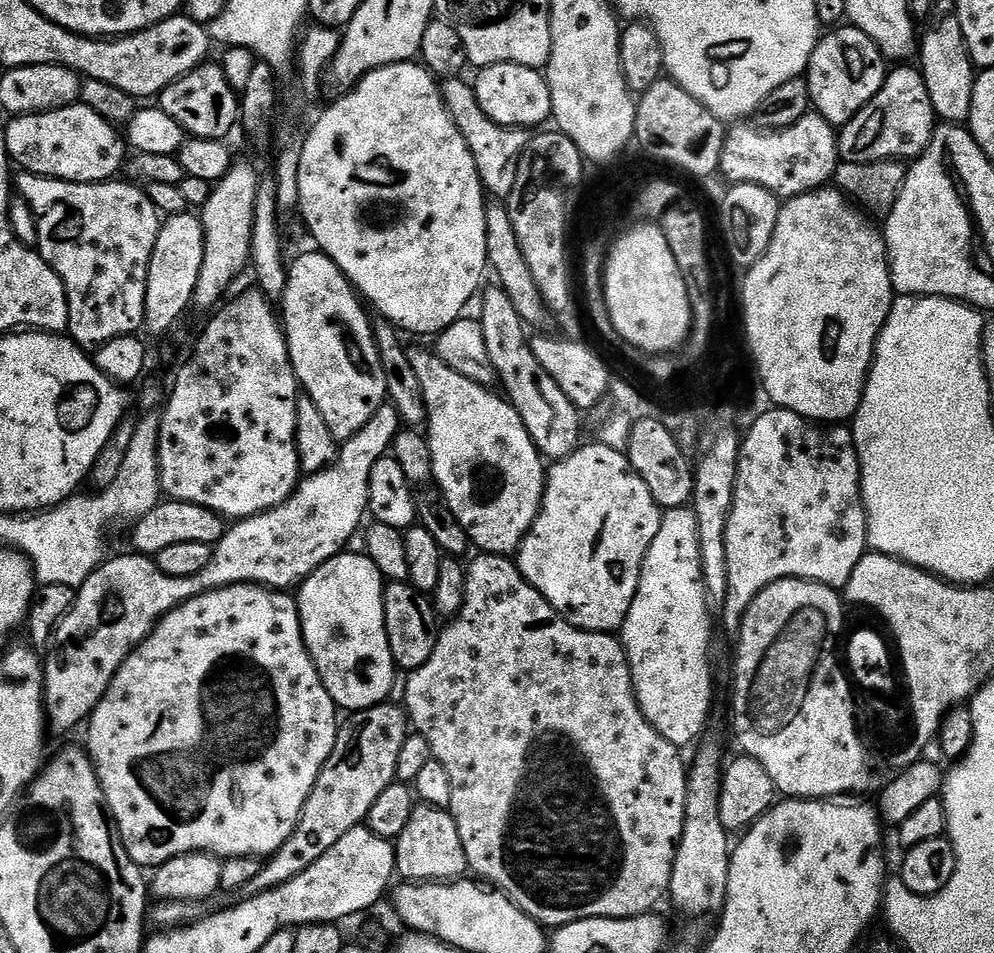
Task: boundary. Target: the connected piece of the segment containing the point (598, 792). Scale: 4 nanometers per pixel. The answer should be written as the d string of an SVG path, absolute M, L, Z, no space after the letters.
M487 554L477 555L477 560L472 565L467 565L464 573L464 604L460 607L460 612L453 620L447 621L443 625L444 629L438 632L432 645L430 658L418 670L414 670L407 677L408 685L404 688L403 707L406 715L414 729L415 735L421 736L426 740L432 751L432 759L442 765L450 780L450 802L448 808L452 814L452 821L456 823L458 838L462 838L462 850L466 850L466 862L469 869L481 876L479 879L485 885L491 886L495 891L500 892L507 900L520 910L522 914L529 916L541 926L547 926L555 930L564 924L573 924L579 920L589 920L590 918L606 918L607 920L628 920L631 916L643 916L651 913L652 908L661 899L665 899L668 887L670 886L670 874L674 866L676 857L676 847L680 844L682 830L684 829L684 814L686 806L686 794L688 793L688 774L686 771L686 760L683 760L681 753L673 744L666 742L662 734L658 734L648 724L647 720L640 713L640 708L636 705L636 696L632 693L632 675L628 670L628 660L624 657L624 646L615 635L606 632L584 632L580 628L572 628L566 621L557 618L552 607L533 590L520 574L520 569L516 567L511 559L503 556L490 556Z

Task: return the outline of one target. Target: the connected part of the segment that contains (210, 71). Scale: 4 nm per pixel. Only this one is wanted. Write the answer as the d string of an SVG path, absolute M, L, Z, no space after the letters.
M205 62L200 67L193 70L190 74L186 74L182 78L178 78L170 85L166 91L160 93L158 97L158 106L166 114L170 114L170 118L174 118L174 122L178 122L178 126L184 128L185 133L189 137L197 140L224 140L232 132L232 127L237 127L238 117L240 114L240 101L238 94L233 91L232 87L226 82L223 67L219 63Z

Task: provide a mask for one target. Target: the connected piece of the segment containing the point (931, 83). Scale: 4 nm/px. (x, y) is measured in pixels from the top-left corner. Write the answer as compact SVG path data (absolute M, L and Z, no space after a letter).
M954 18L936 19L929 19L928 29L919 33L918 67L926 82L926 91L930 93L930 106L934 106L937 121L948 126L964 126L972 115L978 72L968 53L962 26Z

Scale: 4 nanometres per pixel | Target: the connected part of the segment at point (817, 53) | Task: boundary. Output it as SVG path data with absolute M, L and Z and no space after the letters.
M840 26L827 34L821 35L820 41L816 44L806 73L808 99L811 107L823 120L834 126L843 126L848 124L868 105L874 98L874 94L878 94L878 90L884 85L885 75L886 61L880 55L879 46L870 38L866 38L866 34L862 34L862 30L851 26Z

